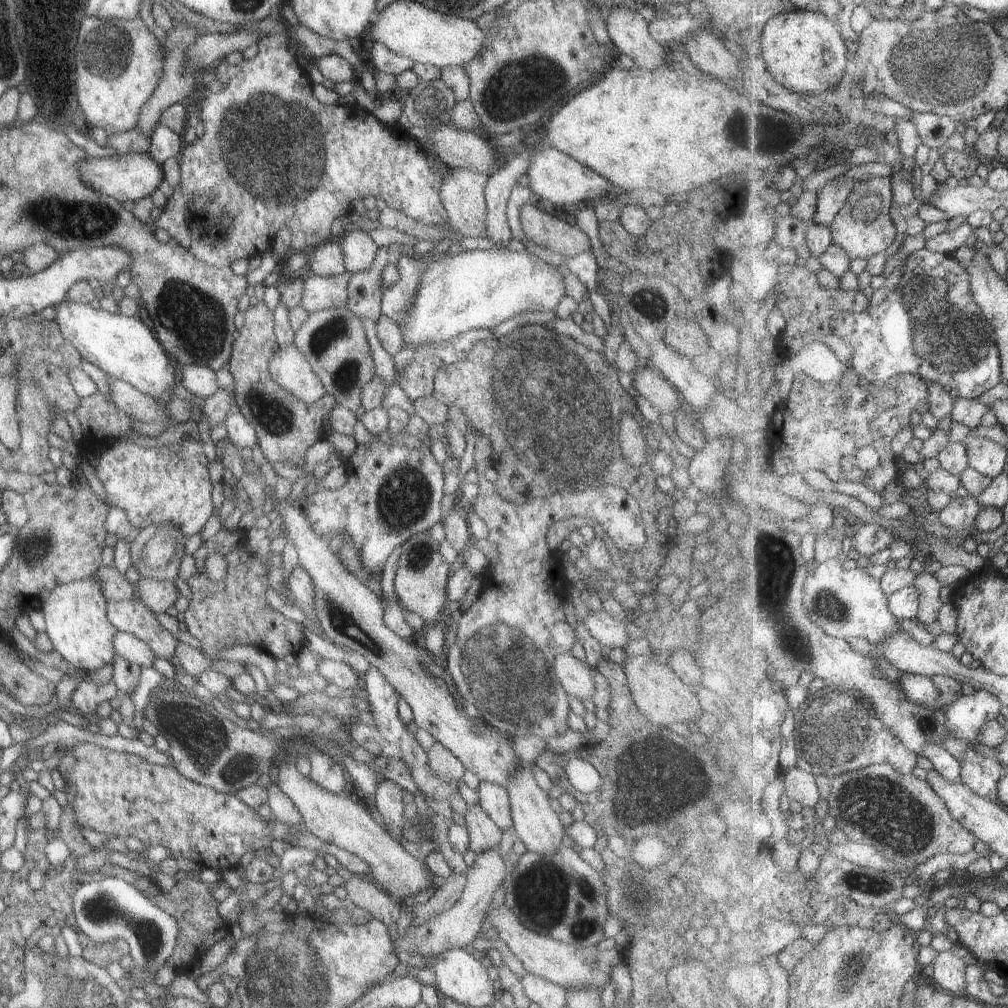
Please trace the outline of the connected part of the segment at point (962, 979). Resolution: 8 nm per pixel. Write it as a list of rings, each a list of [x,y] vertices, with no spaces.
[[[942,952],[937,955],[933,964],[930,980],[937,986],[957,996],[969,996],[966,970],[968,964],[956,954]]]

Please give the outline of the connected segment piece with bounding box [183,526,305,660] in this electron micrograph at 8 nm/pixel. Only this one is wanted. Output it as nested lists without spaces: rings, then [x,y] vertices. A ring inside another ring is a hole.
[[[222,526],[193,552],[196,571],[186,580],[191,599],[183,619],[187,632],[199,642],[201,650],[211,660],[219,659],[218,652],[233,645],[251,645],[279,659],[283,659],[286,654],[295,656],[305,647],[302,625],[283,617],[265,600],[267,567],[280,568],[281,555],[267,553],[265,564],[245,550],[244,534],[245,531],[238,527],[227,530]],[[231,548],[235,548],[235,552],[231,552]],[[211,553],[223,553],[227,570],[221,581],[212,581],[205,576],[204,560]]]

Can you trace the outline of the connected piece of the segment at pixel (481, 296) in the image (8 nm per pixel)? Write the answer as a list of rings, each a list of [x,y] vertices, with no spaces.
[[[516,246],[507,249],[492,247],[489,250],[462,251],[455,256],[445,255],[428,260],[426,268],[419,276],[419,284],[409,310],[401,312],[401,320],[397,320],[402,344],[413,348],[439,346],[445,344],[445,340],[470,329],[493,329],[507,318],[521,312],[553,311],[561,296],[564,296],[562,278],[563,275],[557,267],[546,264],[539,256],[517,249]]]

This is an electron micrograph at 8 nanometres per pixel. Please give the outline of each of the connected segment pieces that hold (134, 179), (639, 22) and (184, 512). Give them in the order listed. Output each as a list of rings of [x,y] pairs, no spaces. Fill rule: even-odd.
[[[116,153],[110,157],[90,157],[80,160],[76,166],[80,181],[91,190],[113,198],[120,203],[124,200],[135,202],[149,197],[162,181],[161,165],[158,165],[149,153]]]
[[[615,5],[604,15],[604,22],[607,39],[611,40],[611,44],[621,54],[631,58],[635,67],[650,71],[665,64],[665,54],[671,49],[657,44],[650,37],[649,24],[645,22],[645,19],[641,17],[637,10]]]
[[[194,434],[184,436],[179,444],[150,448],[123,440],[109,443],[94,467],[105,490],[106,504],[123,510],[130,524],[139,530],[158,524],[179,528],[185,538],[197,534],[214,511],[202,447]]]

